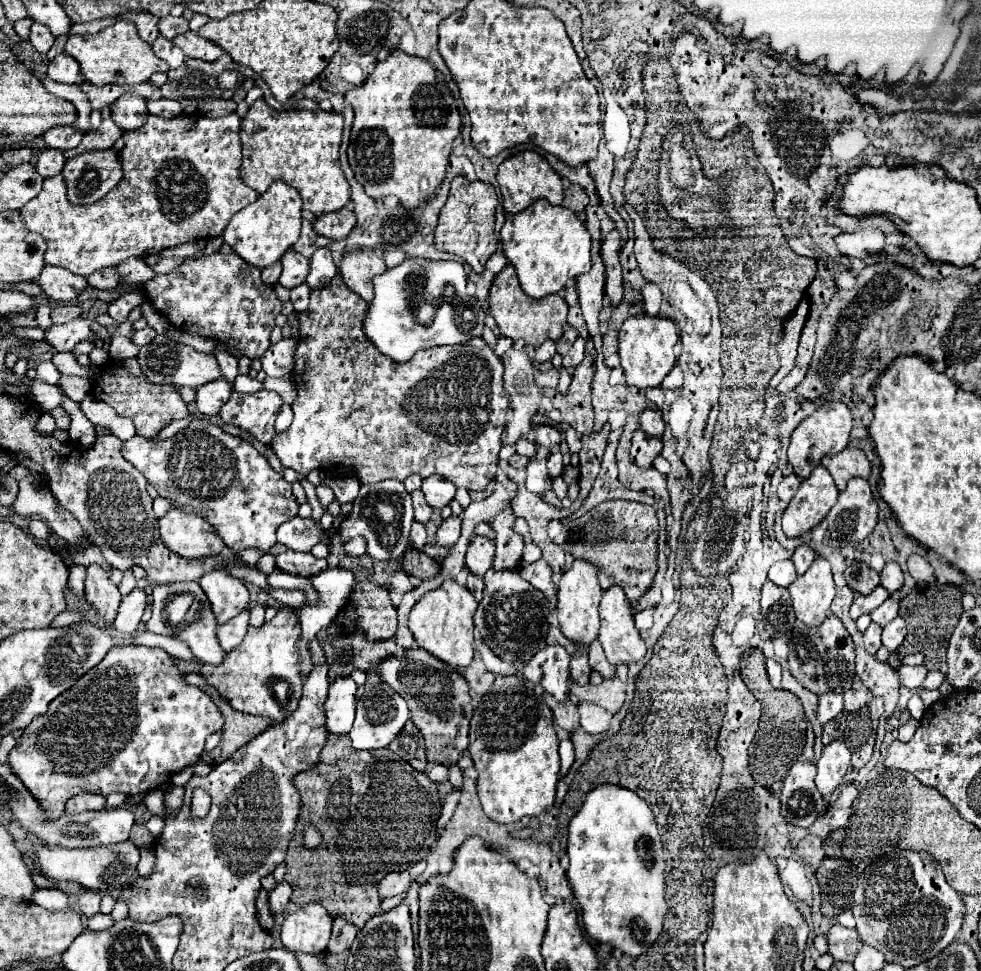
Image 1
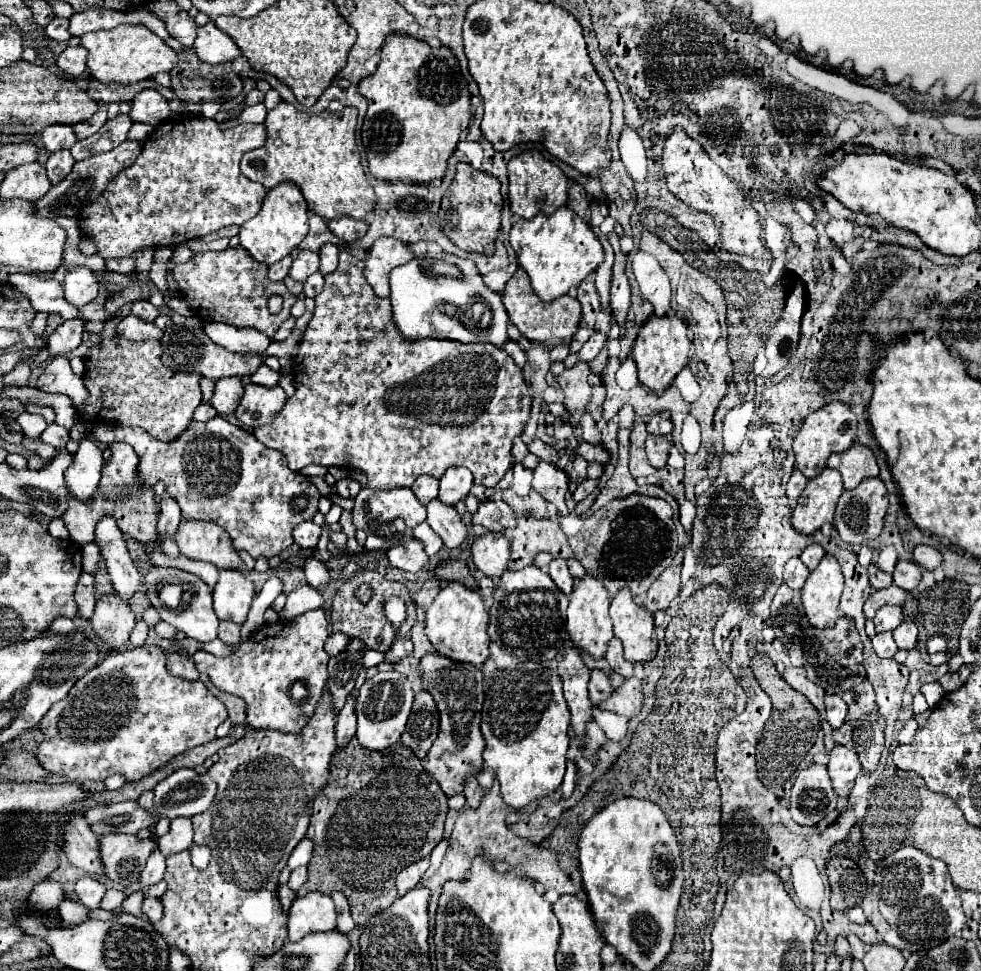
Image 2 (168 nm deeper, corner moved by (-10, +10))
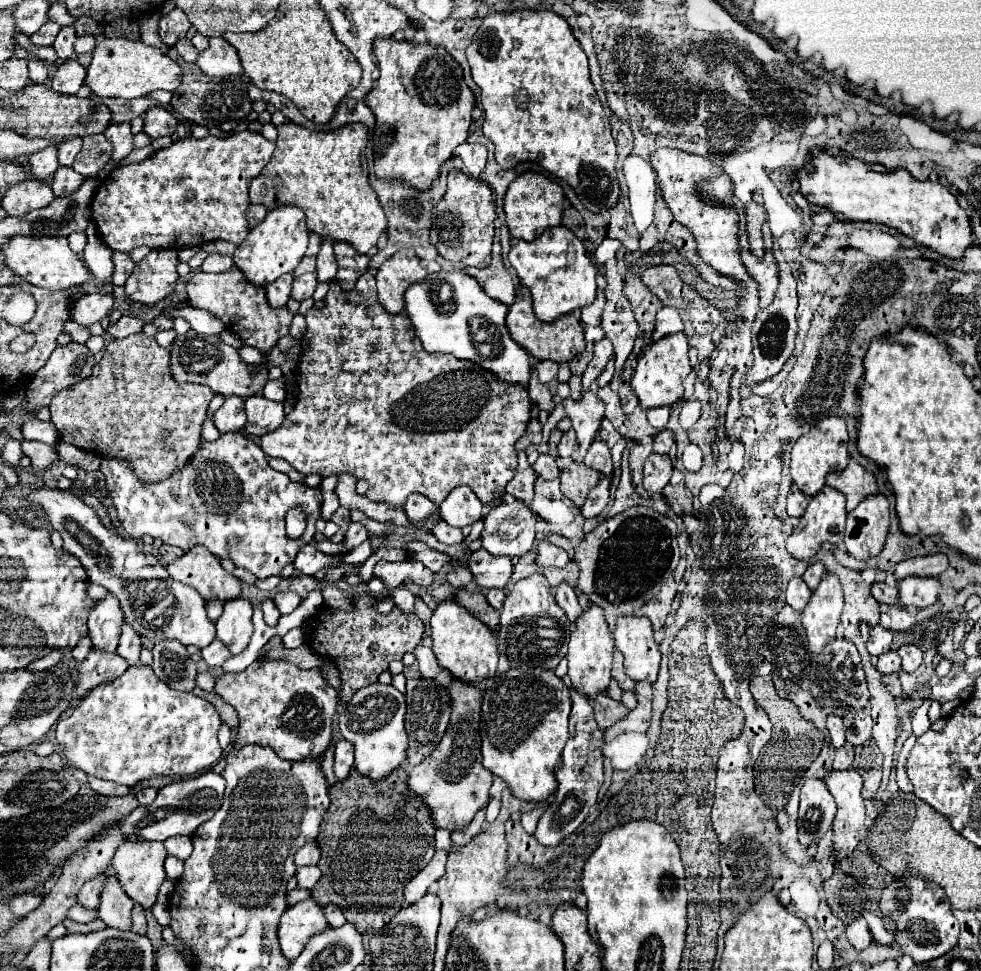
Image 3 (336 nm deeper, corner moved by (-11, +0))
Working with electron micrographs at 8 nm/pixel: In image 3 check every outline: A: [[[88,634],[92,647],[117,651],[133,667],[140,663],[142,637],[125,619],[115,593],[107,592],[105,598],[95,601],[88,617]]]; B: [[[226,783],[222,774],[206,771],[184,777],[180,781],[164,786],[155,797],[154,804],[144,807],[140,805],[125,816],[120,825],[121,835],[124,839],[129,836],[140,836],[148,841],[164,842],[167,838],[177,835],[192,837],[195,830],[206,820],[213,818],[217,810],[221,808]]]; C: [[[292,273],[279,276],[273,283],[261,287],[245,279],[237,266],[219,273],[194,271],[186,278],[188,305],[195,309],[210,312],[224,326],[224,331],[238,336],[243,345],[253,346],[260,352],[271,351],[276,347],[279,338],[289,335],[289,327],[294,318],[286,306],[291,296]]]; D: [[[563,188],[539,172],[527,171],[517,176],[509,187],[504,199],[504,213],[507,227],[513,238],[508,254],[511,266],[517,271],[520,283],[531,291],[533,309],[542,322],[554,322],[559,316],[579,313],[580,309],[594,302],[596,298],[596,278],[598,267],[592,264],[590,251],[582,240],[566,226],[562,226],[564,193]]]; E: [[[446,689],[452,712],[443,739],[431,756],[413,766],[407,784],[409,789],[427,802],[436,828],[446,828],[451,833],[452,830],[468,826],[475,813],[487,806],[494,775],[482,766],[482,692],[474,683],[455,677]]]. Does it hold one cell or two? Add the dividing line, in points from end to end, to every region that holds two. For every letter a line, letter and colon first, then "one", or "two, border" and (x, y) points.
A: two, border (124, 618), (121, 621), (116, 650)
B: one
C: two, border (265, 287), (265, 299), (271, 305), (274, 307), (285, 305)
D: two, border (561, 225), (547, 227), (537, 237), (528, 241), (520, 238), (513, 240)
E: one

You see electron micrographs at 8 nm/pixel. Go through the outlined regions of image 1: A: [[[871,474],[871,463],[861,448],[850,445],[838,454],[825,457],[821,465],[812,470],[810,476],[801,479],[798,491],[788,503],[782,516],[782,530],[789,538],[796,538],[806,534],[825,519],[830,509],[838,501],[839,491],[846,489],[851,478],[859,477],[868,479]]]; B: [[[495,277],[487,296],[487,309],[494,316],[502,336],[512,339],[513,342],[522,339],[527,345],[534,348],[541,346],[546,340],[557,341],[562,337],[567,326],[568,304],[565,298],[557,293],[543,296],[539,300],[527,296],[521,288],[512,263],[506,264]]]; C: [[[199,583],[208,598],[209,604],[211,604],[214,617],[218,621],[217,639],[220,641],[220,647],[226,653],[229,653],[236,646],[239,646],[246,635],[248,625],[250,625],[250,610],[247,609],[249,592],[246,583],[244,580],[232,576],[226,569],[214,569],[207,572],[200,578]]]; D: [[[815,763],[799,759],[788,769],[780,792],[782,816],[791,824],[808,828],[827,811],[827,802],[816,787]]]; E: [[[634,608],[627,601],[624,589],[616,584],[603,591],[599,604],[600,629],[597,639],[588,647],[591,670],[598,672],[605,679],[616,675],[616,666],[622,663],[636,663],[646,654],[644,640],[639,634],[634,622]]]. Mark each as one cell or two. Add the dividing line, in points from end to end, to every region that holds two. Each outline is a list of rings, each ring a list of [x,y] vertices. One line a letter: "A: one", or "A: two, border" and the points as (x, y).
A: two, border (822, 463), (831, 477), (839, 490)
B: one
C: two, border (246, 609), (232, 617), (219, 625)
D: one
E: two, border (596, 639), (599, 641), (607, 660), (615, 666)

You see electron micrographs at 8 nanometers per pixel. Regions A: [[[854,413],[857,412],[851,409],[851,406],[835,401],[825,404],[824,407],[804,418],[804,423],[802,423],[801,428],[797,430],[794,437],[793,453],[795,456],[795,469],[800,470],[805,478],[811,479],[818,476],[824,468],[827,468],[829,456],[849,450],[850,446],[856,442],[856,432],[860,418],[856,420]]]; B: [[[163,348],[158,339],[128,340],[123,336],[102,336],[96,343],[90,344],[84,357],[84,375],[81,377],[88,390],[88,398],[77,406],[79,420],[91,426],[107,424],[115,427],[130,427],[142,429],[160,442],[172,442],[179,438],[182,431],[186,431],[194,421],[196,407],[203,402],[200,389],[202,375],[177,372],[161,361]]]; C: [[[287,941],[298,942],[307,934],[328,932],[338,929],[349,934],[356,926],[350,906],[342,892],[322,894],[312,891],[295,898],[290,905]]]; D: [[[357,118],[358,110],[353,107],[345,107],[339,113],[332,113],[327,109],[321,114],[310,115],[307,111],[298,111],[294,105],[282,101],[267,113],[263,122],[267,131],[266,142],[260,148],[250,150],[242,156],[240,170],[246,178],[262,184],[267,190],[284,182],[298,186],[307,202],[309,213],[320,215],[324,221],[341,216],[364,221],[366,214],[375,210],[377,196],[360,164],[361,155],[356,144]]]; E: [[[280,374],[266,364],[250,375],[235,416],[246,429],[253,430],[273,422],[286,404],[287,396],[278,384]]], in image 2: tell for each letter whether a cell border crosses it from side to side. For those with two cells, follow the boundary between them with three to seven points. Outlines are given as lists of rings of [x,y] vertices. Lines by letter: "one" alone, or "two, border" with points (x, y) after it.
A: one
B: one
C: two, border (328, 895), (331, 897), (336, 912), (336, 928)
D: one
E: two, border (248, 382), (269, 387), (277, 385)

